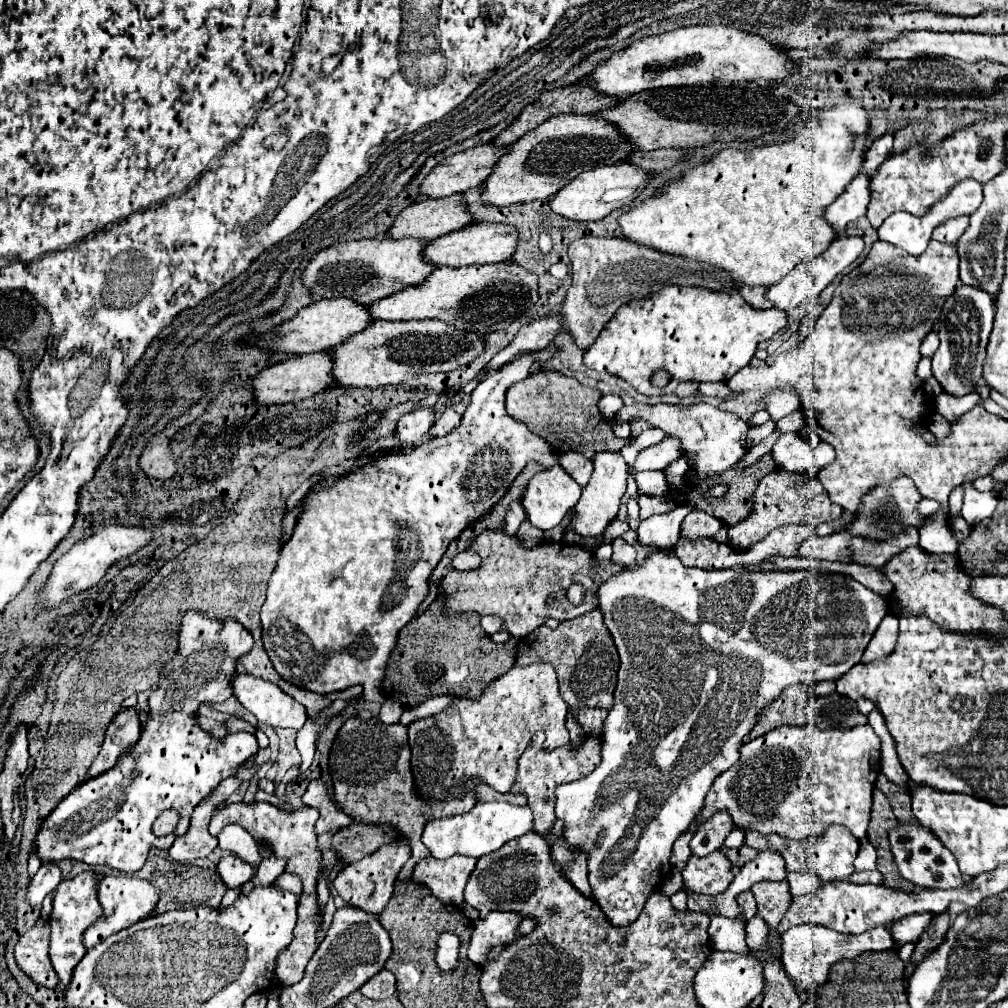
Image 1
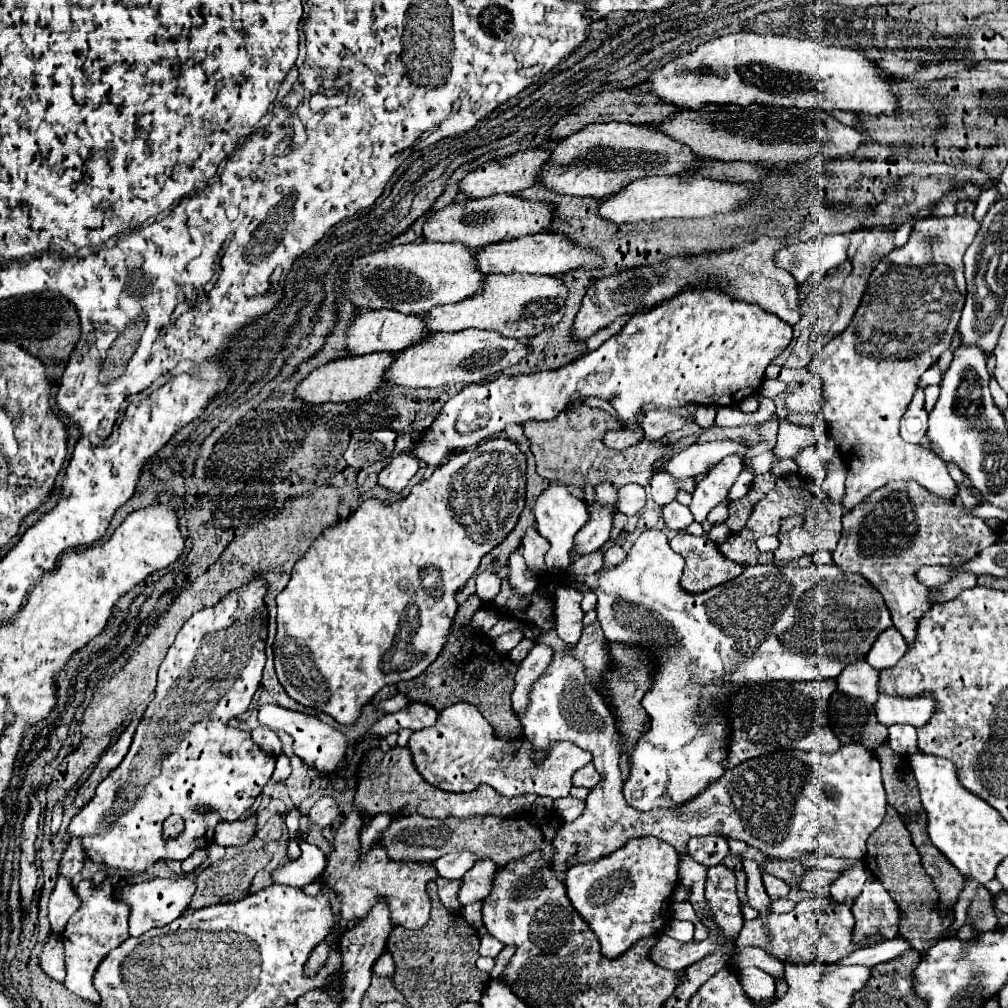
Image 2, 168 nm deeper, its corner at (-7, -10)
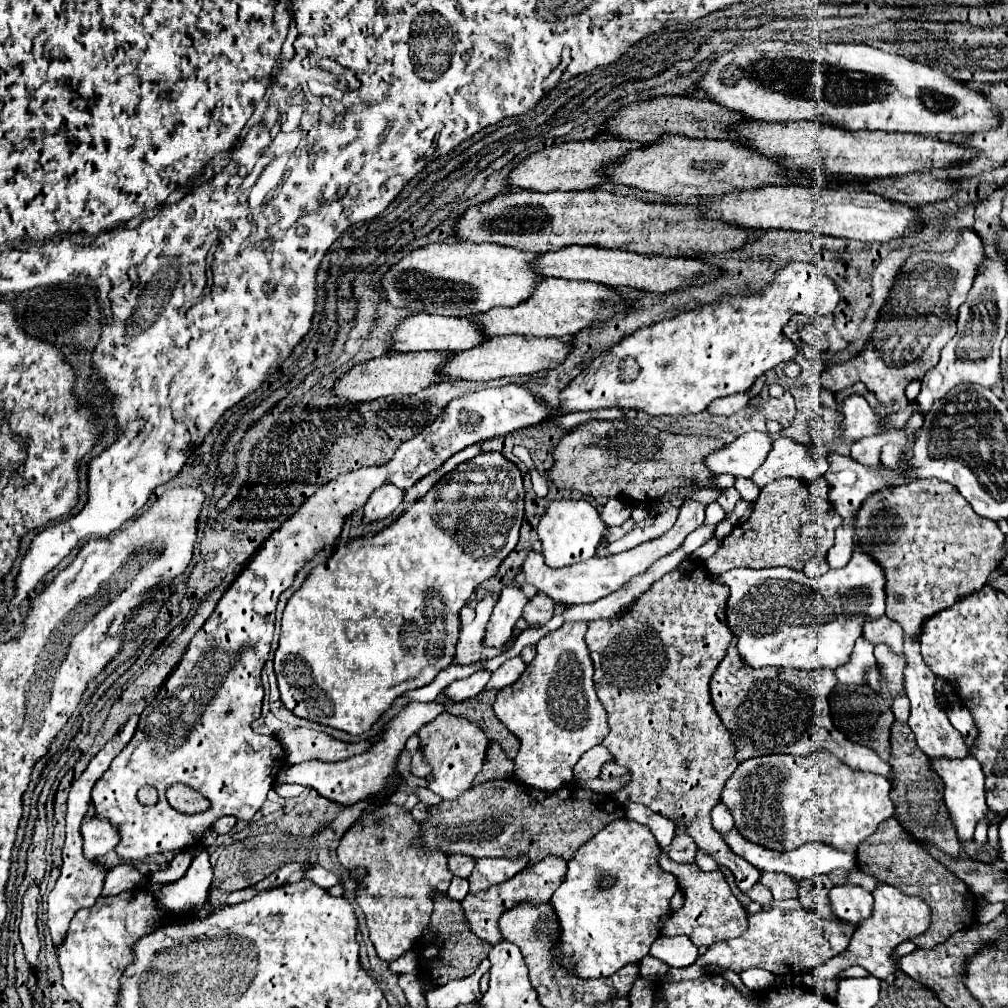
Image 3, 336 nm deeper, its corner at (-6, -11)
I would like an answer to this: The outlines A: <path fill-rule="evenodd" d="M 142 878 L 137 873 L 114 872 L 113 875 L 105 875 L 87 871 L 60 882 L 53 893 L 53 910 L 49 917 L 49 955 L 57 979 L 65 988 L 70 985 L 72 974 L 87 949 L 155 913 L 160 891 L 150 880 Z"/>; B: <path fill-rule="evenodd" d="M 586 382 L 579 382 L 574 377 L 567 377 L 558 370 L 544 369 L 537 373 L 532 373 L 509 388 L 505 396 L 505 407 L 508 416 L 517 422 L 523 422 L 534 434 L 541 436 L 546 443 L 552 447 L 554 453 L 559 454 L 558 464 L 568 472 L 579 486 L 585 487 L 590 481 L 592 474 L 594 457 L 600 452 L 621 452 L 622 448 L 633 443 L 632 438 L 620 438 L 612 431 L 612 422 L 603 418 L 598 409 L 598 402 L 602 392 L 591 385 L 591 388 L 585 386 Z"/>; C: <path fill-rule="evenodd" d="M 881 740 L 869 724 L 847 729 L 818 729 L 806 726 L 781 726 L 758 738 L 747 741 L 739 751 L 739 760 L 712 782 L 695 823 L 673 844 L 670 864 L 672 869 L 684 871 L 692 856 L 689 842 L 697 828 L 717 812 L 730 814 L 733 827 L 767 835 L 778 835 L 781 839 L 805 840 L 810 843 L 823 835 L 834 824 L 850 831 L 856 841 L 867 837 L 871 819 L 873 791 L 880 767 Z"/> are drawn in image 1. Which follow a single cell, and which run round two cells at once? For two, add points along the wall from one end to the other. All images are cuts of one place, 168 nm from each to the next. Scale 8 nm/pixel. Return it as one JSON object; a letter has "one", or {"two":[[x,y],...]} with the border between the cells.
{"A":{"two":[[105,876],[98,881],[97,887],[102,912],[84,931],[86,949]]},"B":{"two":[[559,455],[572,450],[577,451],[591,461]]},"C":"one"}

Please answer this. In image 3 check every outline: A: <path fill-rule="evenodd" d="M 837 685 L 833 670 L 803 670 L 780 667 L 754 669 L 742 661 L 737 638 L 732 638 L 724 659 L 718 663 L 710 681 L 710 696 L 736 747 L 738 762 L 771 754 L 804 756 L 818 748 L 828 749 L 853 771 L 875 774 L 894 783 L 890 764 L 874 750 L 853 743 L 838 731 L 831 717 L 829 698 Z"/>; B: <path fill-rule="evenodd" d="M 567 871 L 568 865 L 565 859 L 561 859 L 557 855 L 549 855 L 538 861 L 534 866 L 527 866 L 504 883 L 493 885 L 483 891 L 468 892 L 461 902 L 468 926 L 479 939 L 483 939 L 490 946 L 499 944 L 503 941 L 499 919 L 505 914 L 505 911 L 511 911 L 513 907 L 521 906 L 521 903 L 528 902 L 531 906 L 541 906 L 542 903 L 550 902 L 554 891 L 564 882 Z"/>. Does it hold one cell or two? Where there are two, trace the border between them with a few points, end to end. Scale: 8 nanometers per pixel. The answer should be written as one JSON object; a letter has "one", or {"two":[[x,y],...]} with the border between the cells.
{"A":"one","B":"one"}

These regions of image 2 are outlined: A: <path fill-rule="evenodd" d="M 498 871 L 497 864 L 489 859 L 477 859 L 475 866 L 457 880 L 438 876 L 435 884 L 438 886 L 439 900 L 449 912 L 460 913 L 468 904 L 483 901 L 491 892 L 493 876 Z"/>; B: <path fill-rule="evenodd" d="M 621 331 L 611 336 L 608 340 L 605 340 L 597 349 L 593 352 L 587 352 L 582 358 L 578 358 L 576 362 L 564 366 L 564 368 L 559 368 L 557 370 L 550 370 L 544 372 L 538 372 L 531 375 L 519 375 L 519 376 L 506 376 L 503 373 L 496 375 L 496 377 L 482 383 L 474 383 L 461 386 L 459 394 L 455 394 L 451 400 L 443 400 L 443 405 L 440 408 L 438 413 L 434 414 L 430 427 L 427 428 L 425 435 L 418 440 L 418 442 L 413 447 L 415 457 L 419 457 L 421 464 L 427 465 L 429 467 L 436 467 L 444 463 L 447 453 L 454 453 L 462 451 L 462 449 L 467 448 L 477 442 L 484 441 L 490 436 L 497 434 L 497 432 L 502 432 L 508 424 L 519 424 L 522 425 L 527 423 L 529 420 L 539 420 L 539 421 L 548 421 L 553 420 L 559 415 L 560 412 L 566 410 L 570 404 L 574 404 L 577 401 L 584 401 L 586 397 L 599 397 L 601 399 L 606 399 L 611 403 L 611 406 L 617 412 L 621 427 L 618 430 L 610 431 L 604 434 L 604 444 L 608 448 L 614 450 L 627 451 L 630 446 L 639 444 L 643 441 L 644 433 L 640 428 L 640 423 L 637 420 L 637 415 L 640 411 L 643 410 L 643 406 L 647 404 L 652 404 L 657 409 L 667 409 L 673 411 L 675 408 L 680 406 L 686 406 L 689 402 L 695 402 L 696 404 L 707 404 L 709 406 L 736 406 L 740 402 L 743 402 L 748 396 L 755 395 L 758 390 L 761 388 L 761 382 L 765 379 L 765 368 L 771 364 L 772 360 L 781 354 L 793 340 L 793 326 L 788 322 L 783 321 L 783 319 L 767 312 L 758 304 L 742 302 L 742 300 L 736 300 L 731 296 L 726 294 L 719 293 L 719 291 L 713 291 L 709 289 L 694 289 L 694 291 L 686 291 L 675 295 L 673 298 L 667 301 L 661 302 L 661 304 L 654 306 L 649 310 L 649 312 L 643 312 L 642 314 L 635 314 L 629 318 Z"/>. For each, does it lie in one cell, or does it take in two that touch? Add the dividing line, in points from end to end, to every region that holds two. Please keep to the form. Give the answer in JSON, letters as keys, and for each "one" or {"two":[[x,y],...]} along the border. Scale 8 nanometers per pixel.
{"A":{"two":[[460,878],[456,899],[462,907]]},"B":"one"}

